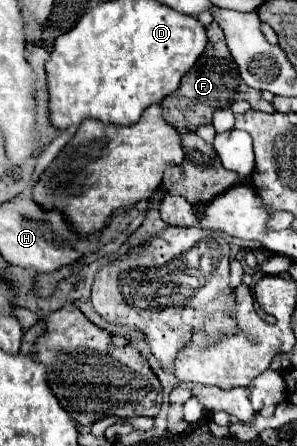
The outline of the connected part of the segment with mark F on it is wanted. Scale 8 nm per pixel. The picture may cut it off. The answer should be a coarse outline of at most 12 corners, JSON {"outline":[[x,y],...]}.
{"outline":[[206,26],[202,56],[162,100],[176,130],[194,132],[218,108],[246,100],[274,112],[260,90],[238,86],[222,28]]}

